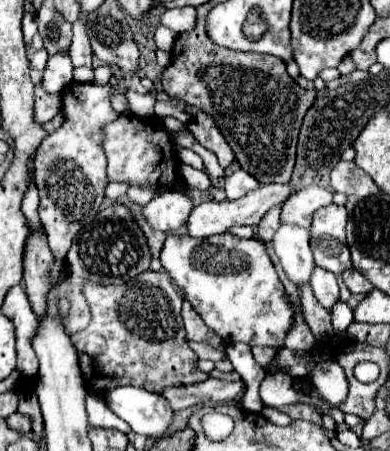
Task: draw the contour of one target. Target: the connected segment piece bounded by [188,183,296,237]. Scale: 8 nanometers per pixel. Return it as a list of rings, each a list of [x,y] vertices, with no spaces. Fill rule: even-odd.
[[[292,183],[286,185],[262,185],[254,191],[250,191],[246,197],[236,199],[236,201],[208,201],[202,203],[198,207],[192,209],[192,215],[188,217],[188,235],[192,237],[210,237],[210,235],[218,235],[218,233],[226,233],[230,227],[234,225],[256,225],[272,207],[284,205],[284,201],[296,193],[296,189],[292,187]]]

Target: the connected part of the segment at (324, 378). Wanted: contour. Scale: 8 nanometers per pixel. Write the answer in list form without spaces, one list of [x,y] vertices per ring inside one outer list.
[[[328,359],[328,361],[322,361],[314,367],[314,371],[310,373],[310,379],[312,379],[312,385],[320,391],[320,395],[332,403],[332,405],[338,405],[346,399],[346,375],[344,375],[344,369],[334,361],[334,359]]]

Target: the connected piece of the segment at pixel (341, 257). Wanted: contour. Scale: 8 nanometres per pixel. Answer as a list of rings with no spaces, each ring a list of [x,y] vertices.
[[[328,205],[318,209],[312,219],[310,245],[318,267],[328,269],[334,275],[352,267],[350,249],[346,243],[346,209],[340,205]]]

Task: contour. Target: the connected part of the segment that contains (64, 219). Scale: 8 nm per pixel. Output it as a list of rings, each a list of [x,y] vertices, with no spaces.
[[[70,83],[68,89],[64,89],[64,93],[62,93],[62,111],[66,115],[66,121],[56,133],[48,135],[38,147],[36,171],[34,171],[36,185],[40,191],[38,213],[40,213],[40,221],[48,235],[48,245],[56,259],[66,257],[74,235],[80,231],[82,225],[86,225],[88,221],[92,221],[92,217],[96,217],[96,213],[100,211],[100,205],[104,201],[104,189],[110,183],[110,179],[106,175],[106,157],[104,157],[104,147],[102,147],[106,135],[104,135],[102,127],[106,123],[116,121],[118,113],[112,109],[108,91],[110,91],[108,85],[98,87],[92,83]]]

